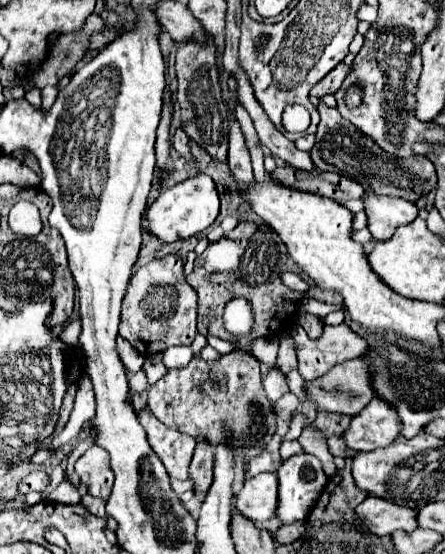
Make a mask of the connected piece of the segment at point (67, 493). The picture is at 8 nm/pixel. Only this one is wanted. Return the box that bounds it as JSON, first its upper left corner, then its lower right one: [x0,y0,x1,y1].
[48,478,80,504]

